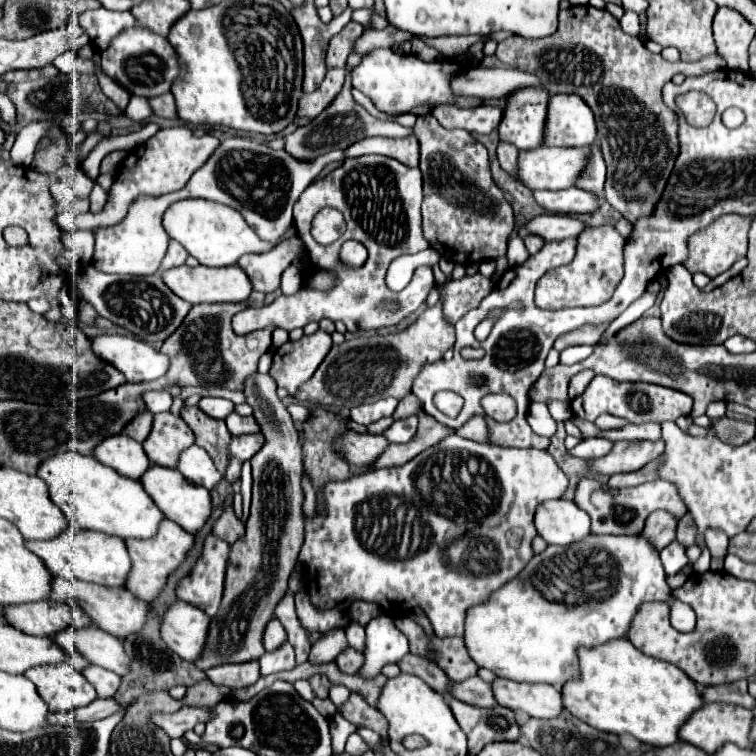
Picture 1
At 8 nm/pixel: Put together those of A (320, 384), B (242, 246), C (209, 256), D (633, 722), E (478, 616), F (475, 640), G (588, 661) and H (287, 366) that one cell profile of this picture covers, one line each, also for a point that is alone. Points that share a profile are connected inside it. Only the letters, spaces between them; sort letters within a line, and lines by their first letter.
A
B C
D G
E F
H

